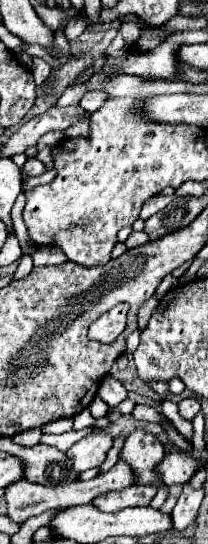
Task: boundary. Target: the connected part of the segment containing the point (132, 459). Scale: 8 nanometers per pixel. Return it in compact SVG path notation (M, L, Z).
M135 430L127 440L121 450L119 460L127 462L133 476L135 484L153 484L157 488L163 486L161 478L157 476L157 466L165 458L163 444L157 440L155 434L145 432L145 430Z

